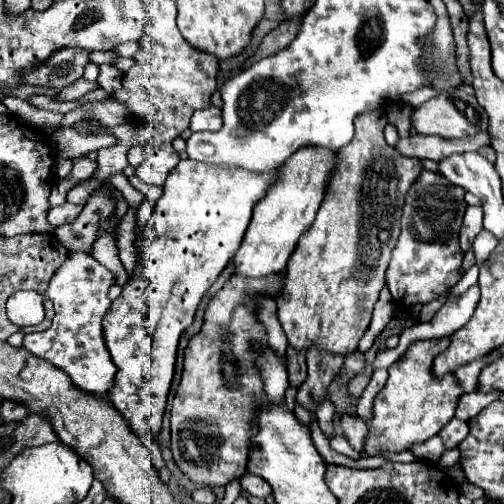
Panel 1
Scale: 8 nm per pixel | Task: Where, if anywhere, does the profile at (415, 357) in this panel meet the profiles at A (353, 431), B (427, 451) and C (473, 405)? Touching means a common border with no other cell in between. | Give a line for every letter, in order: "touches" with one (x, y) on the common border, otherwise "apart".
A: touches (366, 436)
B: touches (422, 441)
C: touches (456, 404)

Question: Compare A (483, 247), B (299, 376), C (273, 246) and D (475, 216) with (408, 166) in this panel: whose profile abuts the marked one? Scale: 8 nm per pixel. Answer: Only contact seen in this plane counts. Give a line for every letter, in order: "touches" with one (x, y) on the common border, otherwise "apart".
A: apart
B: touches (295, 350)
C: touches (315, 214)
D: apart

